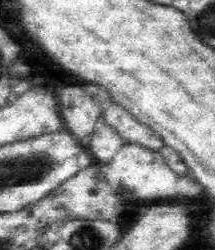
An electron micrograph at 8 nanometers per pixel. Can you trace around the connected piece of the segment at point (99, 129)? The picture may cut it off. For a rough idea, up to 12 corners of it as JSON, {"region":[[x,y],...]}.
{"region":[[95,119],[87,148],[108,166],[125,142]]}

